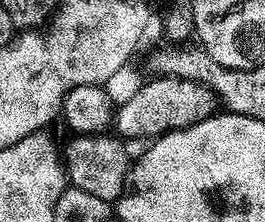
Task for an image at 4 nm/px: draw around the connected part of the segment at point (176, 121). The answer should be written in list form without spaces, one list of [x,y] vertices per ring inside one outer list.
[[[152,76],[147,80],[151,81],[145,82],[140,89],[133,90],[124,99],[123,106],[120,109],[118,106],[113,113],[114,132],[128,142],[143,140],[146,142],[148,139],[162,137],[165,133],[187,129],[193,123],[201,123],[215,116],[217,112],[215,94],[203,85],[176,77]]]

